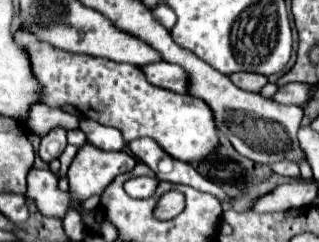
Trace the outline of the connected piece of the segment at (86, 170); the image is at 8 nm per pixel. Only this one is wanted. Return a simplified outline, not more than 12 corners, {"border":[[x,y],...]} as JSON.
{"border":[[84,144],[68,170],[84,202],[102,194],[136,160]]}

